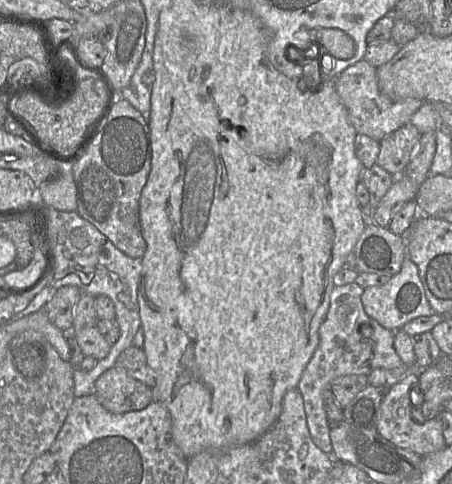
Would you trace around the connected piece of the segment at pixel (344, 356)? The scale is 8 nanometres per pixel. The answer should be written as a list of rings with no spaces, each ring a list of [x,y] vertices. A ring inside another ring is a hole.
[[[356,283],[334,286],[325,320],[319,328],[319,344],[305,367],[297,388],[304,403],[307,426],[315,445],[332,455],[330,423],[324,409],[323,391],[330,388],[333,380],[346,375],[367,376],[376,368],[392,369],[402,361],[394,350],[394,333],[369,317],[363,308],[361,295],[364,288]]]

